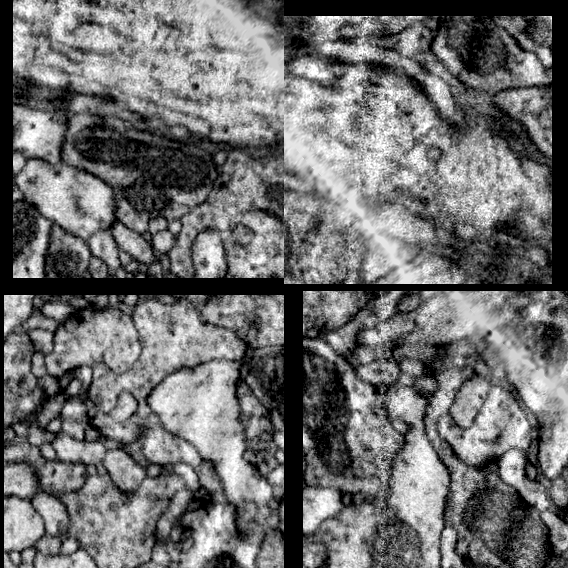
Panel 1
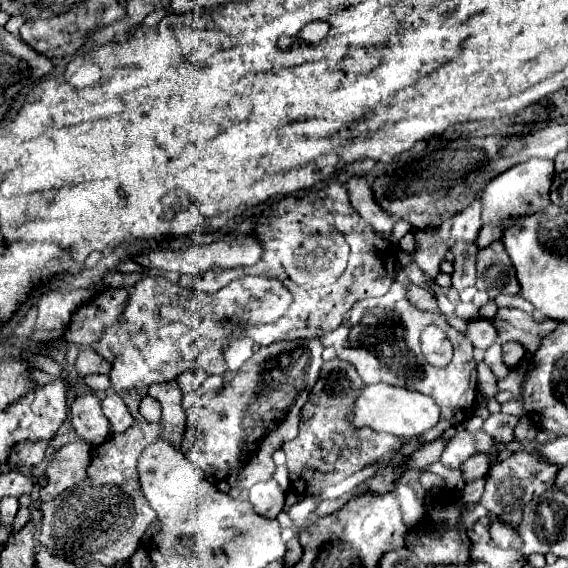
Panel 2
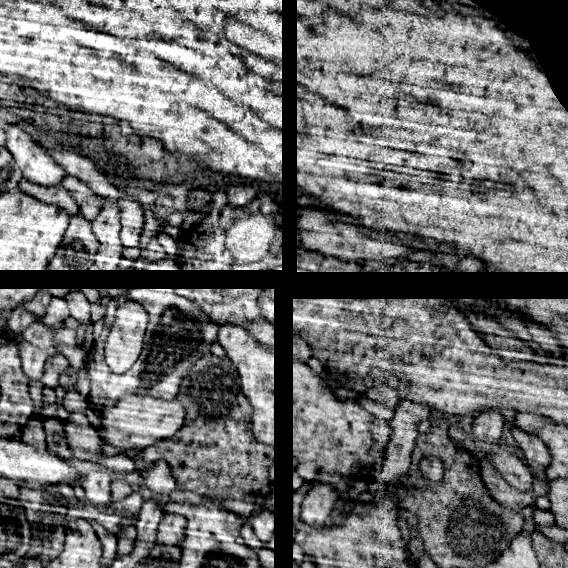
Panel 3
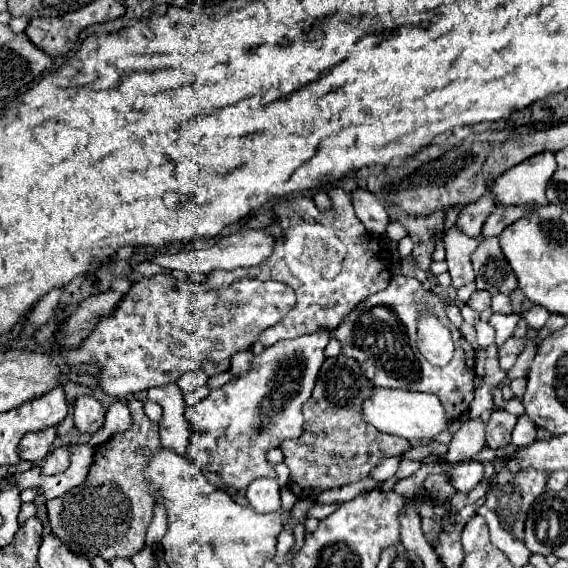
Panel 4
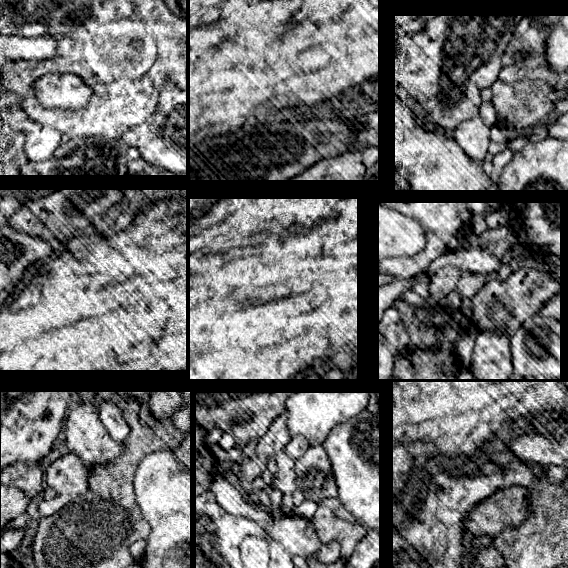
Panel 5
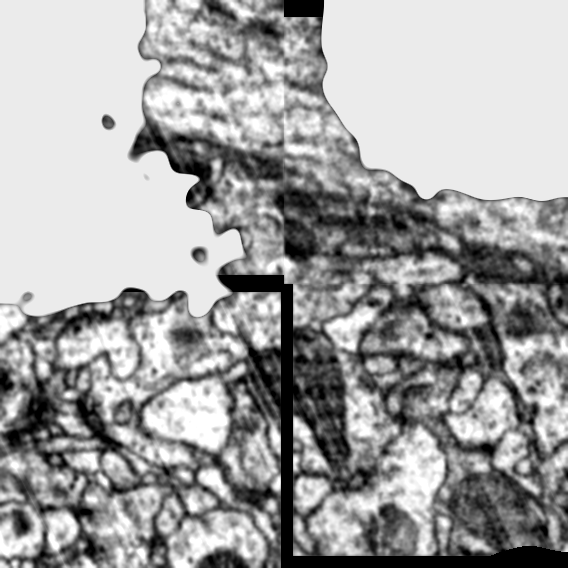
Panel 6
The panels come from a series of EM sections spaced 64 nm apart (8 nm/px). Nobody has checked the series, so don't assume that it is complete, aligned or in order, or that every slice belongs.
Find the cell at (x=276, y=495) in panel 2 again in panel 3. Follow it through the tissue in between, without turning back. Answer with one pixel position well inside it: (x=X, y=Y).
(x=316, y=506)

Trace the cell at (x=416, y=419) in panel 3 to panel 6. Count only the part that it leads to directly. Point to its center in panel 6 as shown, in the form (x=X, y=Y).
(x=407, y=366)

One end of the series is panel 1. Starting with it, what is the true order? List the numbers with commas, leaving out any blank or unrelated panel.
1, 6, 5, 2, 4, 3

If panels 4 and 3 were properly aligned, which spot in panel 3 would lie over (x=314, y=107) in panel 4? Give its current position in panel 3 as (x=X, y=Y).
(x=250, y=93)

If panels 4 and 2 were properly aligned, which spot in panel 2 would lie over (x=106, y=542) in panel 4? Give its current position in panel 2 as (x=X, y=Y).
(x=106, y=542)

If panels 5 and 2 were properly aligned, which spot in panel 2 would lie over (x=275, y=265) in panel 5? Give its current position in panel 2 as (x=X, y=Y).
(x=297, y=66)

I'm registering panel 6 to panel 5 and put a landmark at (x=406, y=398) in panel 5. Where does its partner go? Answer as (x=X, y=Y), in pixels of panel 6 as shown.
(x=552, y=221)

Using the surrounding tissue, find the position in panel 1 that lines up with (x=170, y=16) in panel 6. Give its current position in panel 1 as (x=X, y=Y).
(x=174, y=10)

